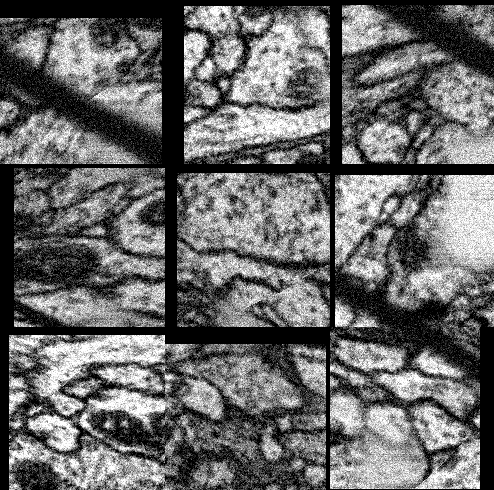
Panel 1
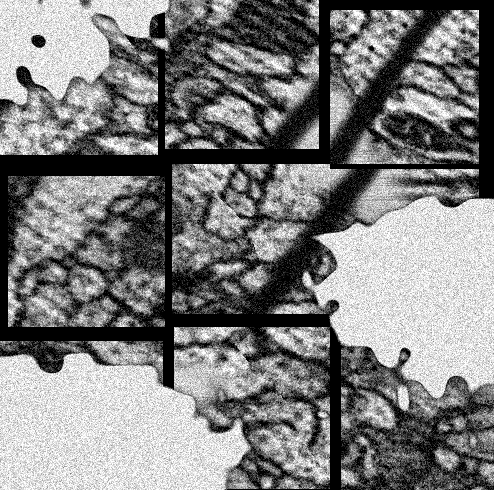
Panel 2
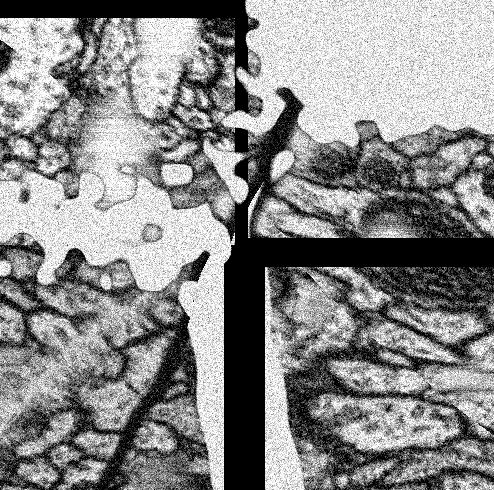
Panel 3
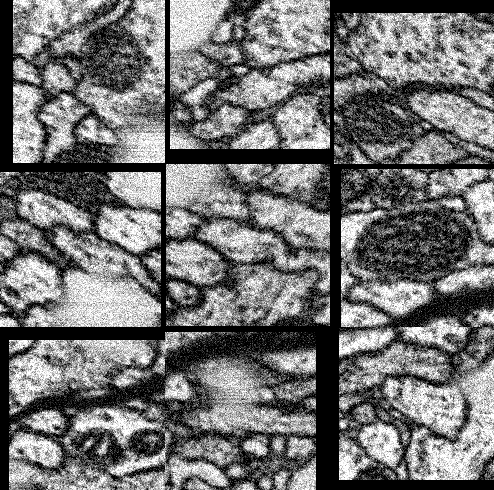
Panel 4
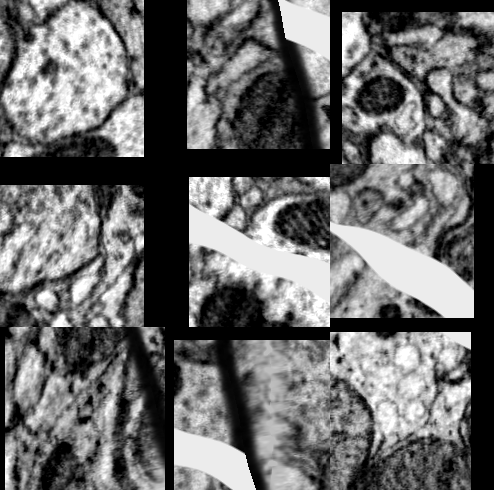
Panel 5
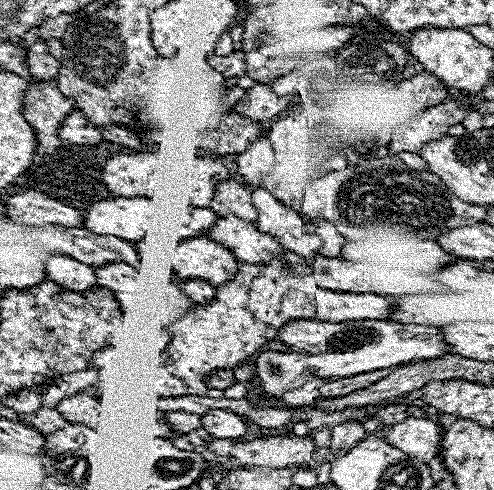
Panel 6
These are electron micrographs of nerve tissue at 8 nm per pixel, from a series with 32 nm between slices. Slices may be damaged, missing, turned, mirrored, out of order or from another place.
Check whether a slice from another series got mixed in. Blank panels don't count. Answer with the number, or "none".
5

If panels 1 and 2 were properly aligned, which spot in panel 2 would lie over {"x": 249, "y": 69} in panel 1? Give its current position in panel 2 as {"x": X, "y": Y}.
{"x": 278, "y": 185}

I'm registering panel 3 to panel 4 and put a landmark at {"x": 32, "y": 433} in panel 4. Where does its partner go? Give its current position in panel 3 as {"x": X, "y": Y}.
{"x": 17, "y": 482}

